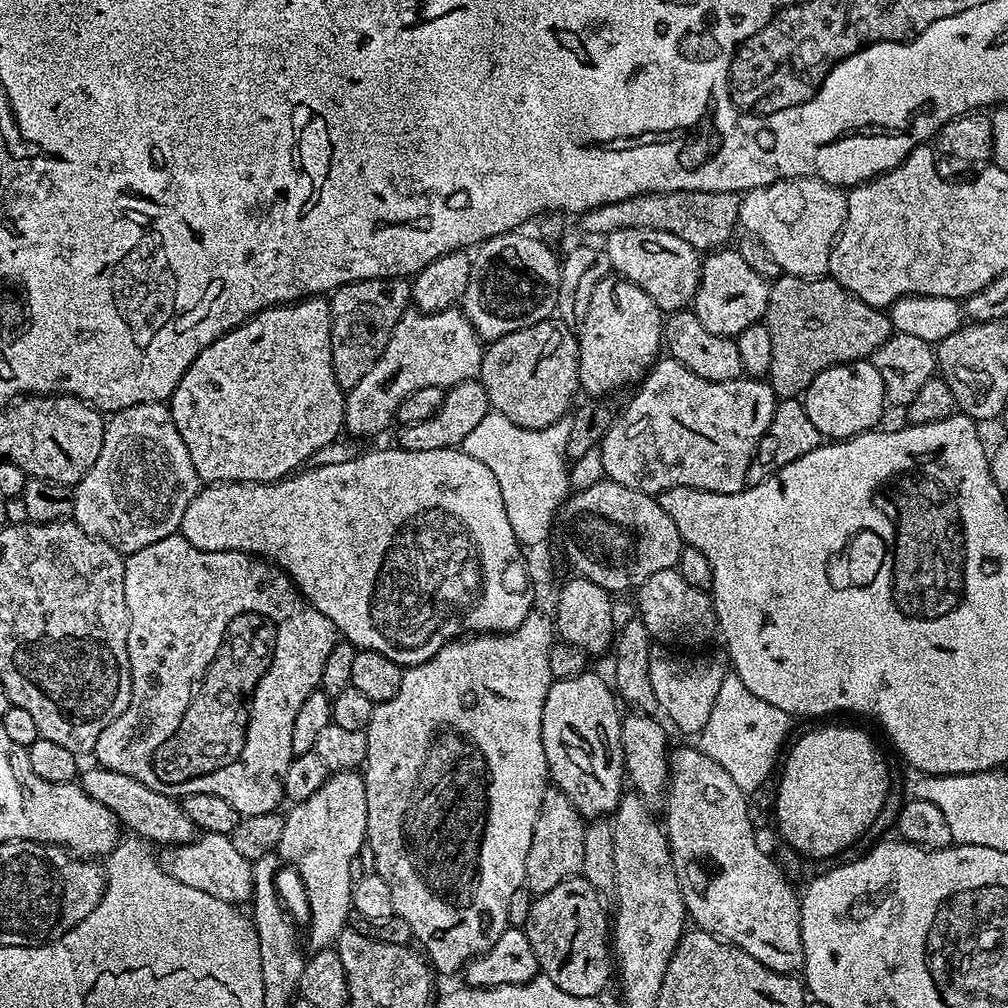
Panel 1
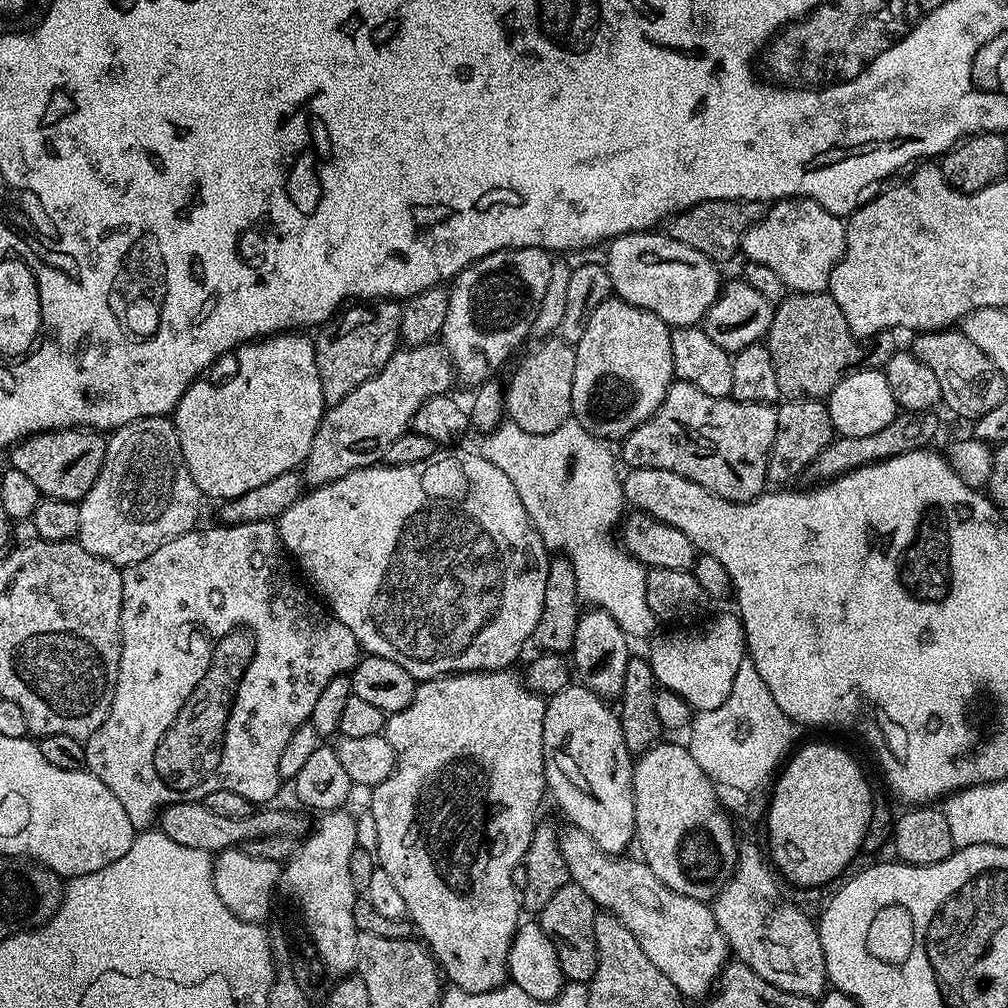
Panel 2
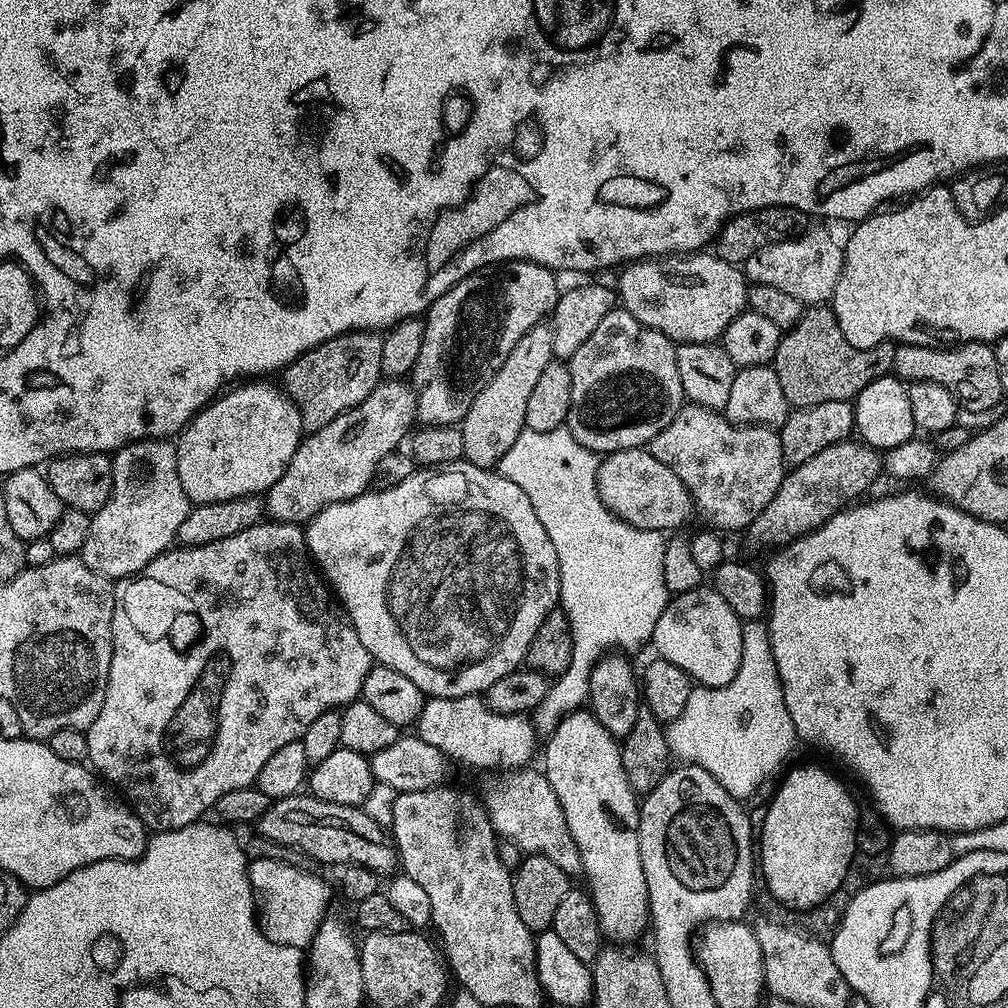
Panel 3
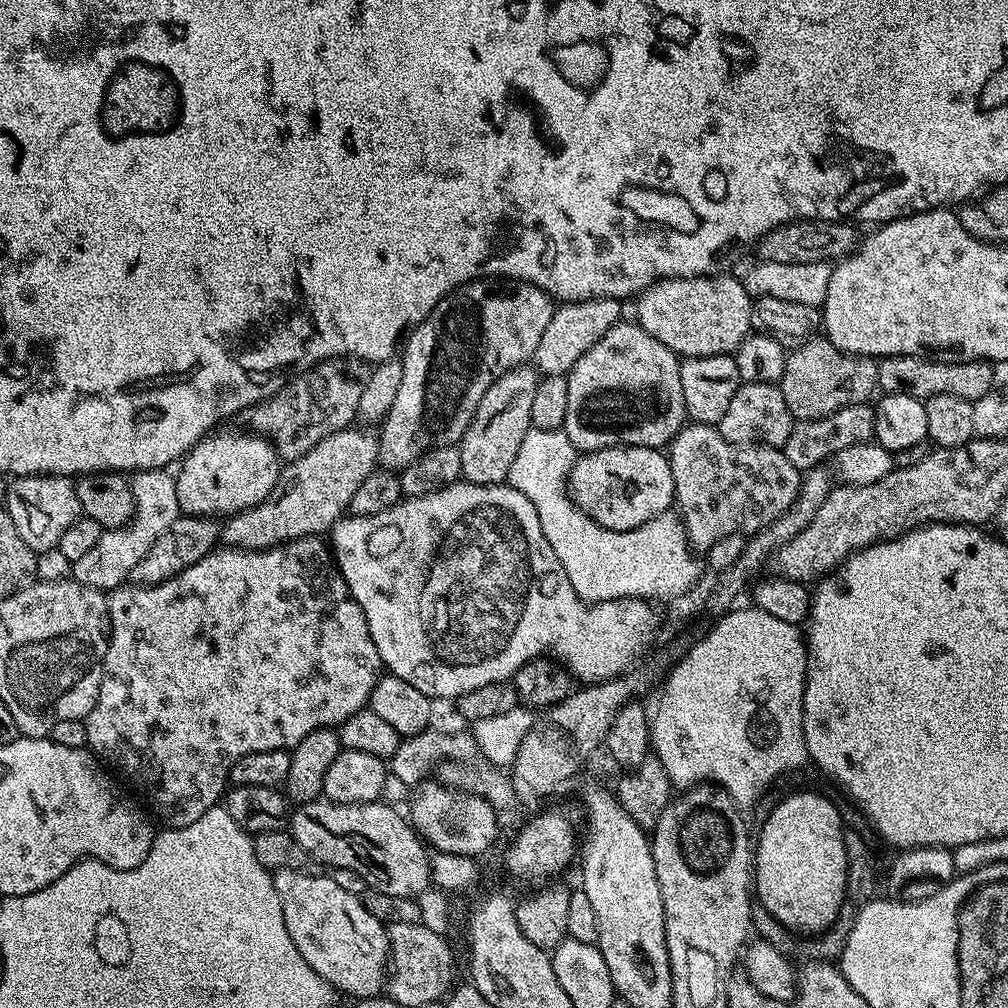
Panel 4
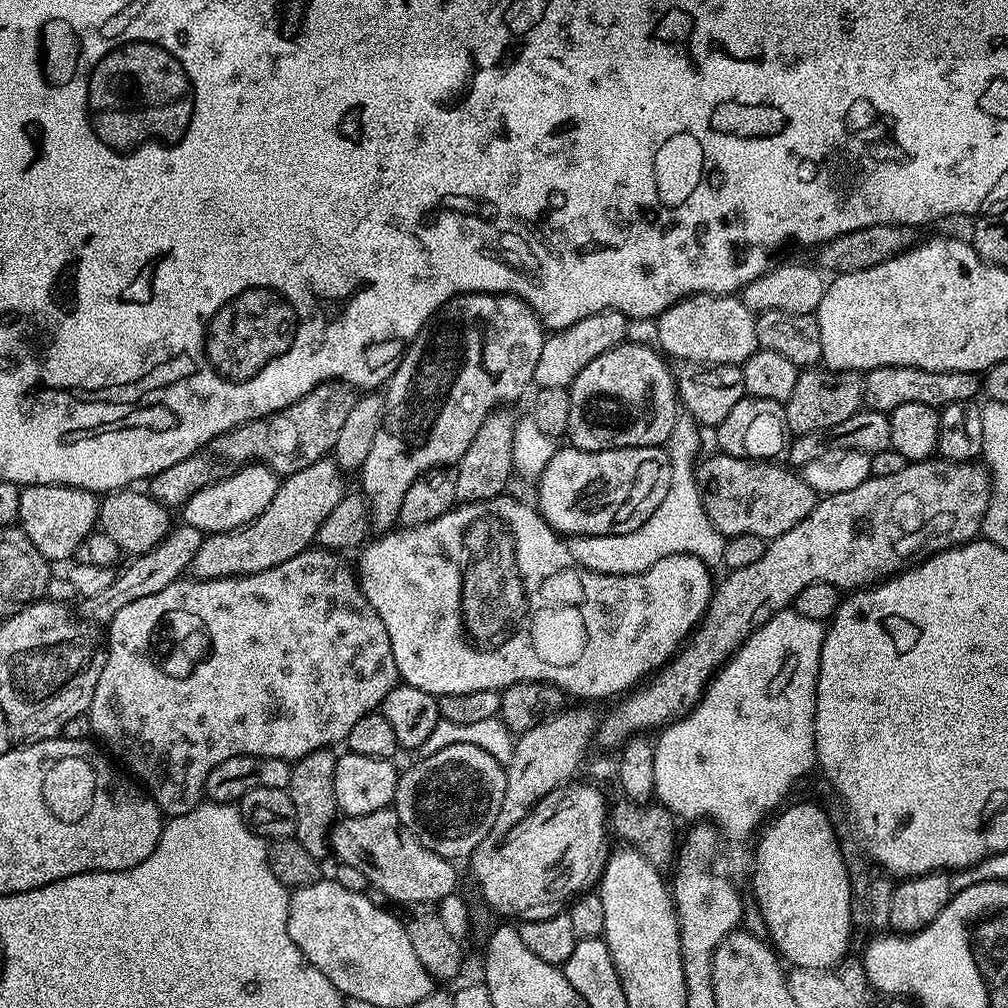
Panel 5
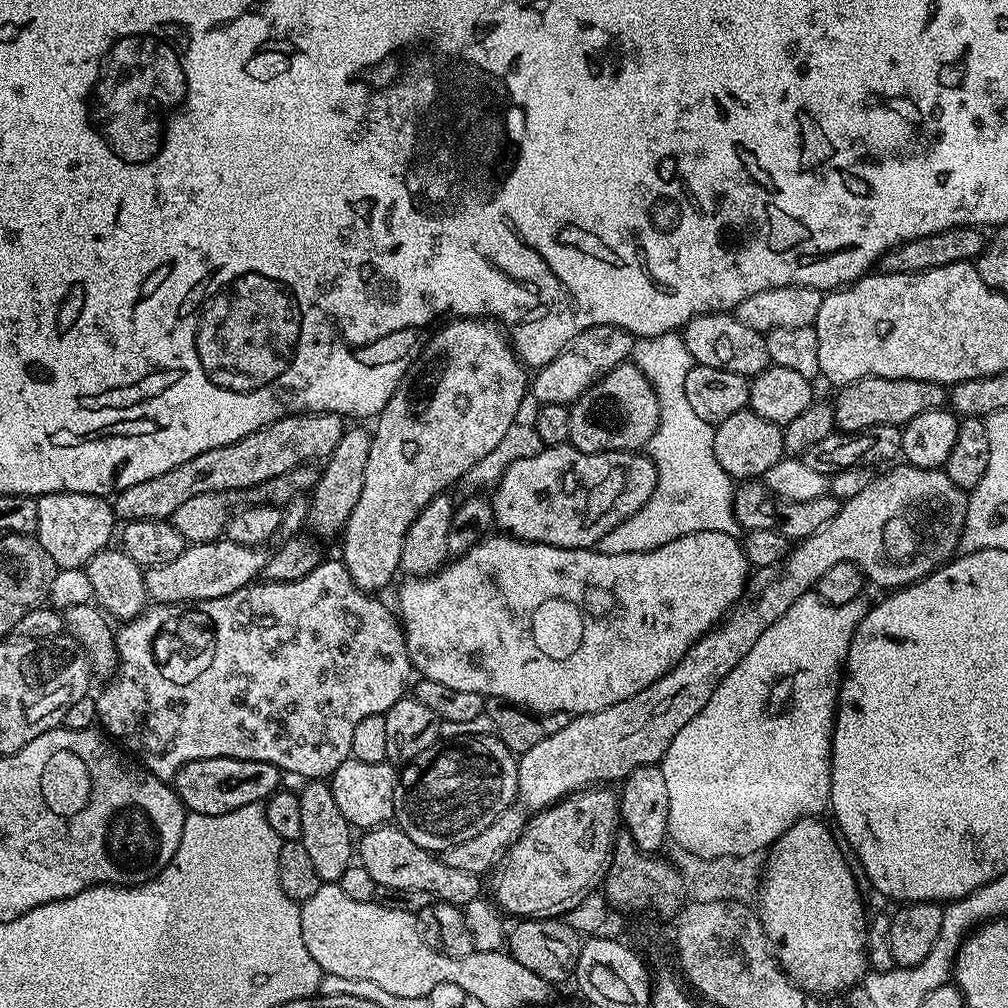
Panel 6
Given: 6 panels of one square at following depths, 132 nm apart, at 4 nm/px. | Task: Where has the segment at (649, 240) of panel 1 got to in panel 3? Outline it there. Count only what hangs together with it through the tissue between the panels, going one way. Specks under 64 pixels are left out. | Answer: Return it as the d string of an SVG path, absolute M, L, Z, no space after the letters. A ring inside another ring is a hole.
M701 250L691 254L650 256L647 260L634 260L619 269L618 300L627 312L634 314L642 326L650 326L666 334L676 344L702 342L711 344L723 337L726 326L748 308L749 281L737 265L726 262L721 256Z

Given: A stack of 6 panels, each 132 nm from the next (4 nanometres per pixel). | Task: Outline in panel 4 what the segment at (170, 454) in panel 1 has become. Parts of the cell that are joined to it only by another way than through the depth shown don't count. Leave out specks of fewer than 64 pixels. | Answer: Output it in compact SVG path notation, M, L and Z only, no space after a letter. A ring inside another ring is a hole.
M151 468L135 473L130 480L136 512L132 522L122 528L110 528L104 531L102 538L83 557L72 561L71 579L82 582L82 586L94 586L101 590L115 590L131 577L134 566L146 558L150 546L181 515L178 506L176 477L163 468Z

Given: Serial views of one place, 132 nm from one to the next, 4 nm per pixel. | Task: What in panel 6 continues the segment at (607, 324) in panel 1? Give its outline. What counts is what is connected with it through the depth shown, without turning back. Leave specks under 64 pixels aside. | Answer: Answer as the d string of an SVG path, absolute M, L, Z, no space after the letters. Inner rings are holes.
M631 362L614 366L571 405L568 443L579 452L640 452L658 428L658 398L642 370Z

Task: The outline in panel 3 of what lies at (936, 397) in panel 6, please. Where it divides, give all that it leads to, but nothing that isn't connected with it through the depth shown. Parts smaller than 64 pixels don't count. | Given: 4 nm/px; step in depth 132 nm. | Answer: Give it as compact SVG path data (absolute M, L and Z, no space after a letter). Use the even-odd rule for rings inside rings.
M978 340L957 343L955 346L918 346L917 344L896 344L892 372L908 384L914 382L938 382L946 386L950 394L967 411L981 412L999 405L1005 395L1002 378L998 378L998 358L991 343Z

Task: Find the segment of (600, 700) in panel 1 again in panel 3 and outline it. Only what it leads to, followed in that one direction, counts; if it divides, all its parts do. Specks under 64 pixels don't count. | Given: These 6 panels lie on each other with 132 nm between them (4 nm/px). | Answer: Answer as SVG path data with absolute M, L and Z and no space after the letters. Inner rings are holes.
M577 710L563 716L558 722L558 726L553 732L547 733L546 740L548 745L543 745L542 756L544 752L544 764L542 763L542 771L544 777L550 782L550 786L554 786L554 794L558 794L558 802L562 802L562 814L566 814L566 826L570 826L570 834L574 834L574 842L580 851L580 866L583 875L588 875L587 891L592 898L592 905L596 907L596 917L600 919L600 931L605 937L610 936L614 942L632 942L628 940L636 940L640 935L645 935L646 929L650 924L650 913L648 910L648 887L646 886L646 874L642 874L642 854L640 853L640 843L638 842L638 826L640 825L640 810L638 807L637 793L633 792L630 782L626 782L626 770L622 770L622 754L620 753L620 744L617 737L610 734L610 730L606 730L606 726L602 726L602 722L598 722L598 718L593 716L591 711Z

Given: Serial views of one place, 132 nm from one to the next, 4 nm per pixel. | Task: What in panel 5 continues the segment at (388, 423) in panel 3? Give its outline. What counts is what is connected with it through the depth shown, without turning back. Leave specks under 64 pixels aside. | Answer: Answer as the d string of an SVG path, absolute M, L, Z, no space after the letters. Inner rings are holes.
M325 458L298 470L280 480L270 506L262 510L257 520L251 520L246 526L235 528L232 532L213 532L205 535L198 554L194 554L190 572L197 580L217 580L227 576L249 576L270 566L282 566L298 554L313 547L318 530L330 510L346 494L344 488L345 473L336 465L335 459Z

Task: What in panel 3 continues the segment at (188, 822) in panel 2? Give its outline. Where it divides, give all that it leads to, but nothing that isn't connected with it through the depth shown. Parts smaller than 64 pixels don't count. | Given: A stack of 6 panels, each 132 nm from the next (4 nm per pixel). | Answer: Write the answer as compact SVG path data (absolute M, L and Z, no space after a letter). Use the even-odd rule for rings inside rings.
M311 794L287 796L271 801L258 822L259 835L286 847L297 848L319 862L321 866L357 864L366 866L377 876L388 878L397 871L396 845L389 833L363 807L338 806L322 802Z

